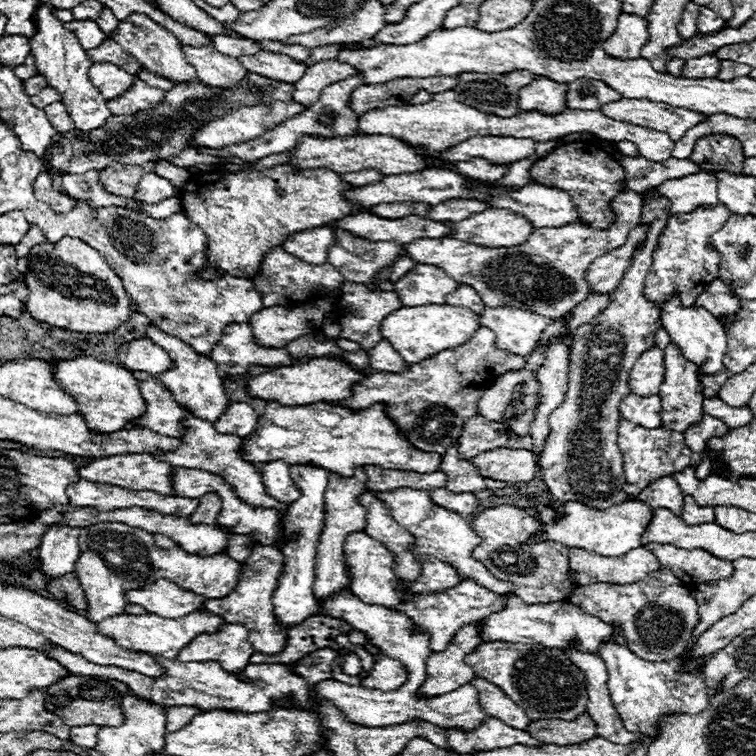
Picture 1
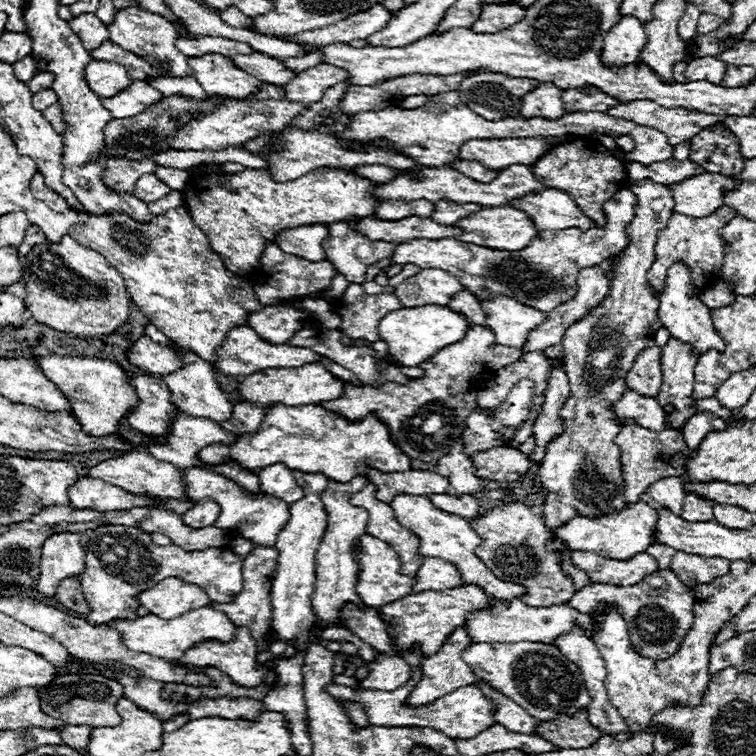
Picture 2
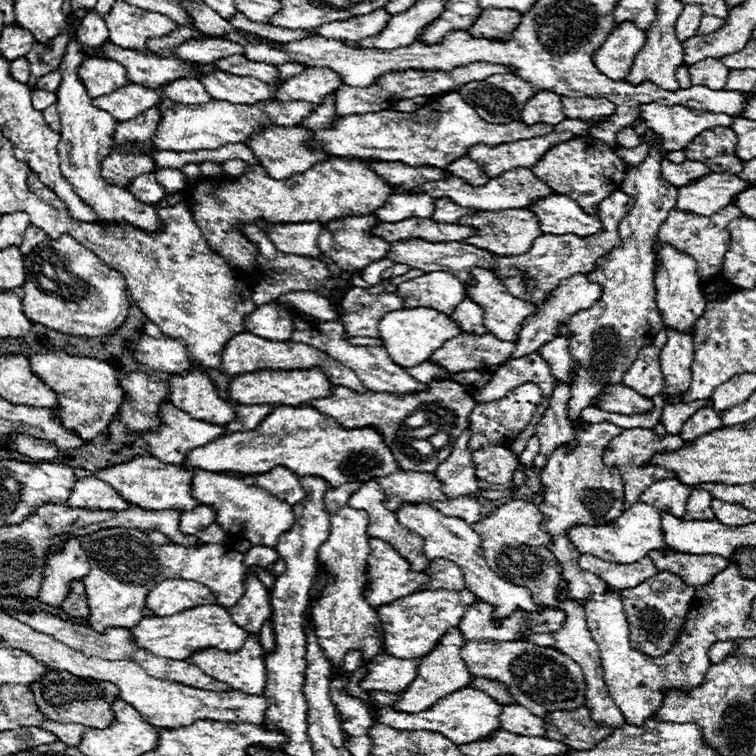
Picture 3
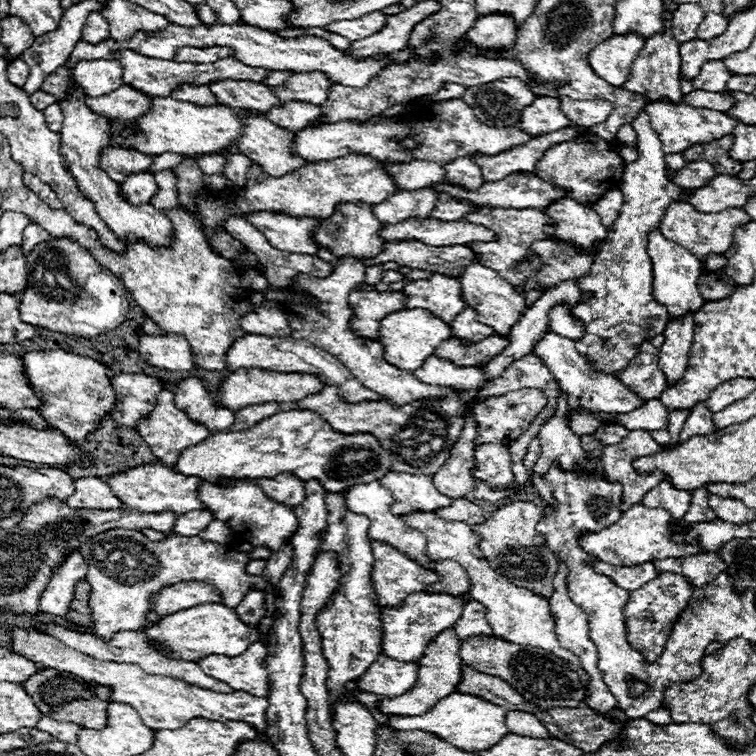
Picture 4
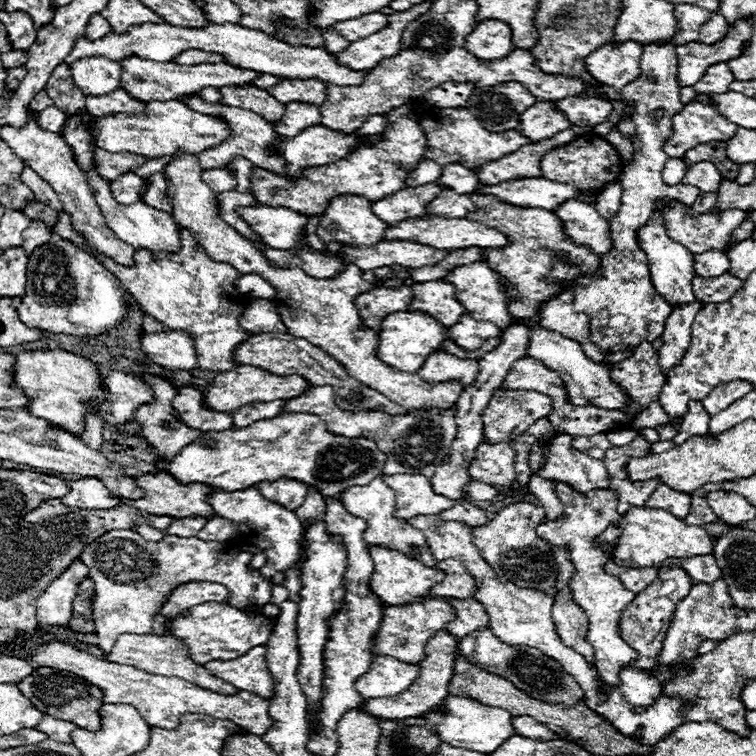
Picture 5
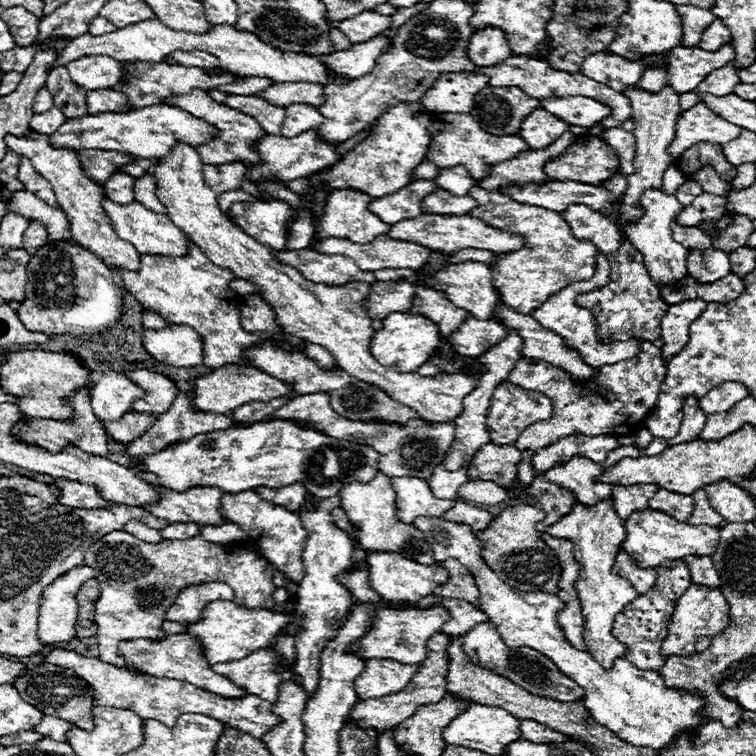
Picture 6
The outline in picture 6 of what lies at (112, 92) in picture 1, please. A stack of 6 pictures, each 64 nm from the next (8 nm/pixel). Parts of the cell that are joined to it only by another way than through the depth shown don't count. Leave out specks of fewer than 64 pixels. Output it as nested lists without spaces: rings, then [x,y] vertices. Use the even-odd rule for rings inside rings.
[[[86,56],[68,62],[66,70],[72,76],[72,80],[84,90],[102,90],[102,88],[114,88],[118,84],[122,64],[114,58]]]

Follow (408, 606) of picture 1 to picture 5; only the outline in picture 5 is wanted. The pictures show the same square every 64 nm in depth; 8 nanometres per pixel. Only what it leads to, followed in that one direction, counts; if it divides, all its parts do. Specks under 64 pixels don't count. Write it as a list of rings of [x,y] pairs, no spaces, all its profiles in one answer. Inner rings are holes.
[[[422,598],[418,602],[412,602],[410,606],[384,606],[380,628],[372,644],[372,654],[392,656],[406,664],[420,664],[426,656],[426,642],[454,618],[454,608],[448,604],[446,598]]]

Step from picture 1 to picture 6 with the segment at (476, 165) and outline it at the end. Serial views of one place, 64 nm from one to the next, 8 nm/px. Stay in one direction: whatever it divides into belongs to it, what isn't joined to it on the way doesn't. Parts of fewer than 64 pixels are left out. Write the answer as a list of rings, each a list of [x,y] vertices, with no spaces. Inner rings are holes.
[[[454,166],[454,168],[440,168],[438,176],[434,178],[436,186],[442,190],[448,190],[456,196],[468,194],[468,190],[476,184],[474,178],[470,178],[468,170],[464,166]]]

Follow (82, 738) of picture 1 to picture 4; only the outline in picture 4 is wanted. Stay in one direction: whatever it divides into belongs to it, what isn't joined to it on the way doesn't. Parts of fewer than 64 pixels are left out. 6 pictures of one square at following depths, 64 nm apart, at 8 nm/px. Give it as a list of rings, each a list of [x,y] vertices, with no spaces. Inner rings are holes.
[[[42,716],[42,720],[38,722],[36,726],[38,730],[42,732],[48,732],[54,740],[60,740],[60,742],[68,742],[68,744],[74,744],[74,738],[80,730],[78,724],[72,724],[72,722],[58,722],[54,718],[48,718],[48,716]]]

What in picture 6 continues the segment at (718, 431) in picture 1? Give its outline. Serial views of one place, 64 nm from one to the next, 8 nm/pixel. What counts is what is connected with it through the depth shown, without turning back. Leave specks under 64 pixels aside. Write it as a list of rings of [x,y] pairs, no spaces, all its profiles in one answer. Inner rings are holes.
[[[688,396],[688,398],[684,400],[682,414],[684,414],[682,426],[680,426],[678,434],[676,434],[674,438],[670,438],[670,440],[668,440],[668,444],[670,444],[670,446],[694,440],[694,438],[696,438],[696,434],[700,434],[700,432],[702,432],[702,428],[704,428],[706,414],[700,410],[700,406],[698,406],[698,400],[696,400],[694,396]]]

